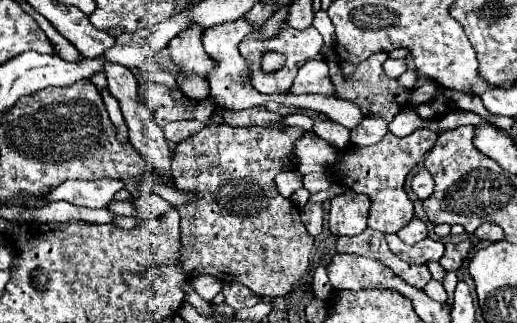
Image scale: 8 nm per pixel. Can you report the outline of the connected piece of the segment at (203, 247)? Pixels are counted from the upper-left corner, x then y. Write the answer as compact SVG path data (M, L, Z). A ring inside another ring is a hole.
M218 124L218 126L206 126L204 130L200 130L198 134L192 136L192 140L184 140L180 142L176 148L174 148L174 156L172 156L172 178L176 180L176 188L180 190L192 190L196 194L196 200L190 202L190 204L184 204L184 206L178 206L178 212L182 216L182 222L180 222L180 236L182 236L182 266L184 266L184 272L188 278L194 278L194 276L202 276L202 274L212 274L216 276L218 280L222 282L240 282L244 286L248 286L252 292L256 292L258 296L286 296L292 286L300 280L300 276L308 270L308 258L310 258L310 252L312 252L312 246L314 246L314 238L308 234L306 226L302 224L302 218L300 218L300 208L278 194L276 186L274 186L274 176L282 170L290 170L294 168L294 158L292 158L292 144L296 140L296 136L300 136L304 130L302 128L284 128L284 130L276 130L276 128L260 128L260 126L252 126L252 128L232 128L232 126L226 126L226 124ZM218 146L218 150L222 152L214 152L214 148Z

